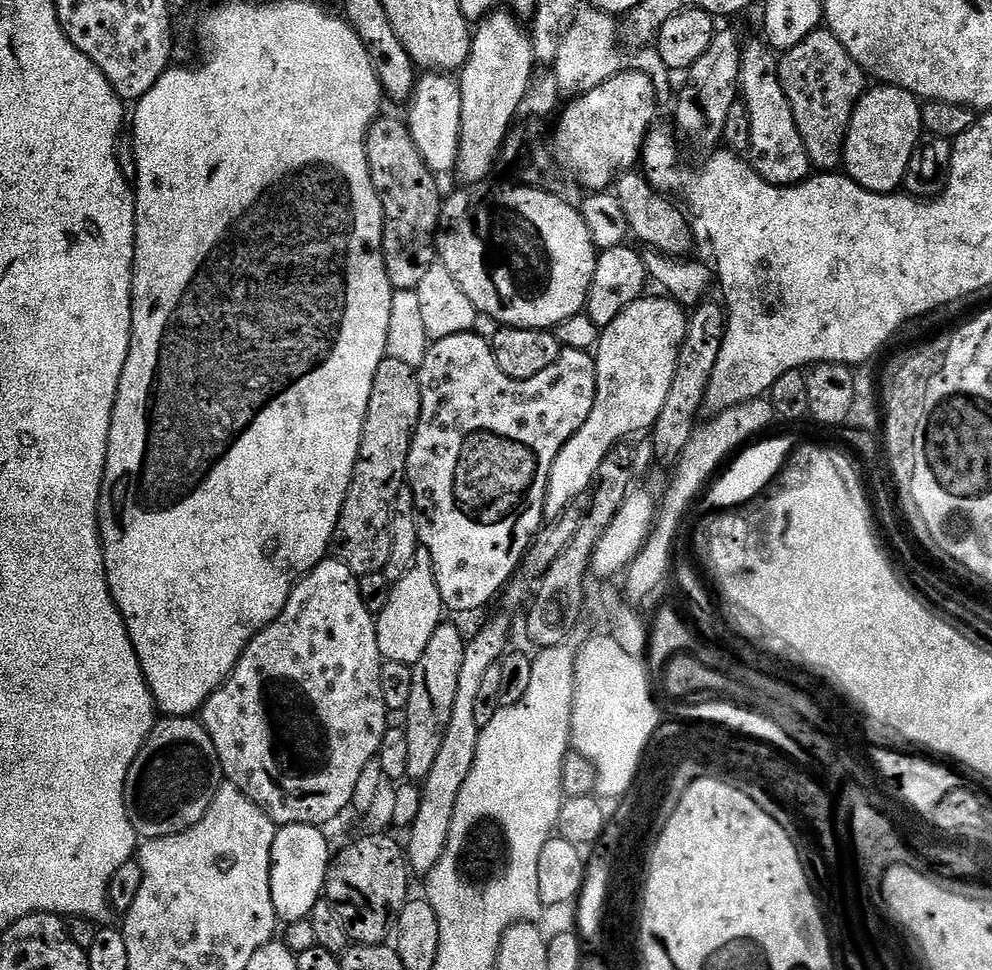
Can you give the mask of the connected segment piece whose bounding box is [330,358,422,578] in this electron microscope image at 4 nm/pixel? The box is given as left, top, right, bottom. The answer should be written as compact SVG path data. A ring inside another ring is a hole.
M386 358L378 366L378 374L374 374L370 406L364 419L360 453L356 459L356 472L352 476L352 485L348 487L346 502L330 545L331 555L341 560L357 578L364 578L368 568L372 572L382 571L392 556L388 511L392 503L396 504L398 500L394 490L402 490L402 485L390 478L406 478L408 451L420 421L421 410L422 394L417 369L406 366L406 362Z

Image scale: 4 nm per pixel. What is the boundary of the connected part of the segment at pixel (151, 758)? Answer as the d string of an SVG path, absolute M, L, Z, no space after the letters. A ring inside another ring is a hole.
M186 716L157 719L155 728L148 735L148 740L138 754L138 758L134 758L130 766L130 774L126 778L124 801L126 810L130 814L130 822L136 827L137 833L144 838L173 836L179 832L185 832L186 829L194 827L206 814L210 802L216 796L212 784L221 783L220 759L203 723L199 719ZM180 756L196 756L196 760L188 760L188 764L184 764Z

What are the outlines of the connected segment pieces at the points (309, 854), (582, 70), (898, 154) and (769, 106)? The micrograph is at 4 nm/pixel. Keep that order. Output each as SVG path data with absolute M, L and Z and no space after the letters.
M285 824L277 827L272 847L270 894L274 898L277 921L285 925L307 920L322 900L322 864L320 868L320 832L314 824Z
M590 4L580 7L578 13L575 14L575 20L571 24L570 30L567 31L562 40L562 47L558 50L558 58L552 65L556 78L558 78L561 99L573 100L579 96L584 96L588 92L593 92L602 82L625 71L626 64L622 58L624 52L619 43L619 25L619 21L613 13L593 8Z
M899 86L869 87L861 96L848 123L843 167L856 184L871 192L892 194L904 183L911 158L922 140L921 101Z
M767 43L752 44L743 49L740 61L742 104L748 107L748 140L752 143L751 167L763 180L777 186L791 186L809 179L810 161L802 142L802 134L794 122L794 114L782 90L778 56Z

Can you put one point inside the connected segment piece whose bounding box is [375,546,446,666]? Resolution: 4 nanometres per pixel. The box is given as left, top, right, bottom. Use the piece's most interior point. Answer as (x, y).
(404, 628)

